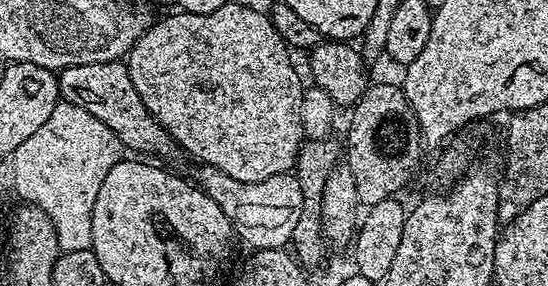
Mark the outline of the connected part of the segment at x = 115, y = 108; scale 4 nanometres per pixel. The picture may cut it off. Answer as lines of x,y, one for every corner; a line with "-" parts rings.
124,61
69,66
57,74
57,87
64,101
75,104
75,108
83,108
83,112
91,112
95,120
103,120
126,151
134,150
137,153
134,155
152,156
157,160
178,153
179,147
173,137
155,116
151,116
151,112
147,112
147,104
139,100
139,92
135,92
135,84
131,84
131,72

